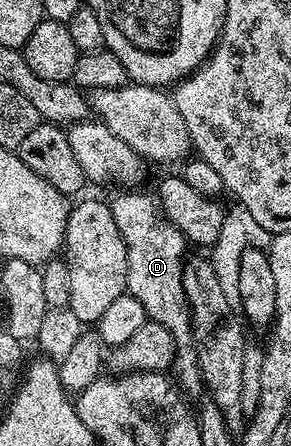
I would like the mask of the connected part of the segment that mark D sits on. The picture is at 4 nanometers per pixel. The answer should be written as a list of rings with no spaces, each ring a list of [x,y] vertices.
[[[123,190],[120,196],[110,197],[113,222],[121,230],[127,247],[126,295],[137,298],[145,306],[148,320],[165,326],[175,339],[175,362],[173,376],[184,393],[204,391],[203,375],[199,372],[199,359],[191,334],[191,308],[183,285],[183,265],[188,255],[188,240],[181,230],[164,218],[159,210],[158,199],[143,190]]]

